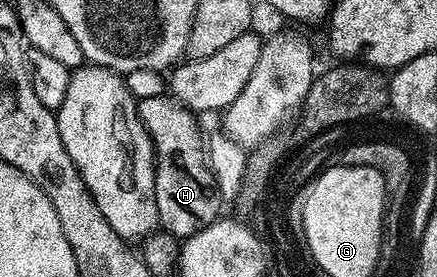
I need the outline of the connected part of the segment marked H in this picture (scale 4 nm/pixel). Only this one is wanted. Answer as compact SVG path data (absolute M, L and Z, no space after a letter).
M155 94L152 98L139 98L137 102L139 121L146 128L151 138L151 144L155 152L155 199L157 200L157 212L159 213L160 227L168 230L170 237L182 240L201 232L209 224L213 224L220 217L221 199L219 197L219 185L211 175L211 168L207 165L205 142L199 138L199 122L192 111L184 109L170 97Z

